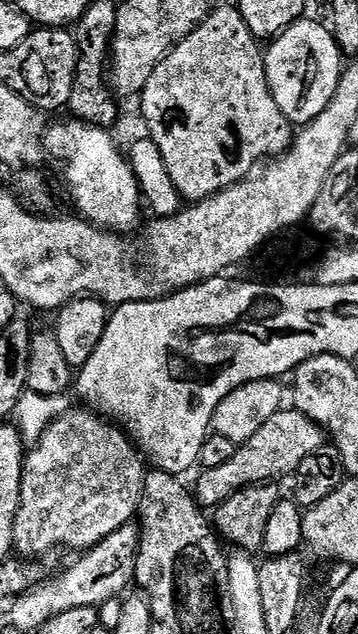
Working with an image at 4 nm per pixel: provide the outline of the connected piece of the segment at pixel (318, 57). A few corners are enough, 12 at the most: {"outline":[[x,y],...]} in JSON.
{"outline":[[285,24],[263,50],[286,109],[337,84],[342,50],[327,24]]}

